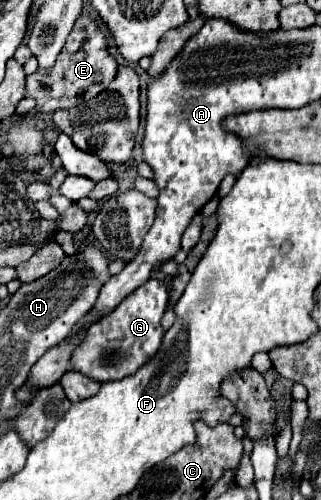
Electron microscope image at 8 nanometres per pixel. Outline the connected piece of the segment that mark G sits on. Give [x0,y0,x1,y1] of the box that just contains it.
[70,278,168,382]

